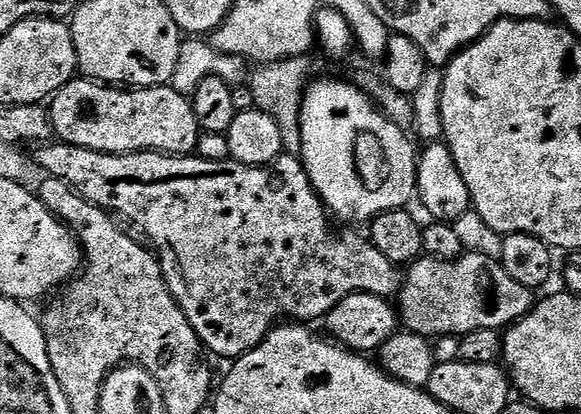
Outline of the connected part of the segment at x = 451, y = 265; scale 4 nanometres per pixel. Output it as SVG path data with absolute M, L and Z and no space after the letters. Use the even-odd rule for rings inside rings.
M466 252L454 260L421 256L411 263L404 274L404 283L400 285L398 313L403 329L437 340L451 334L463 336L478 332L478 328L503 331L525 318L537 301L533 290L512 279L497 259Z

